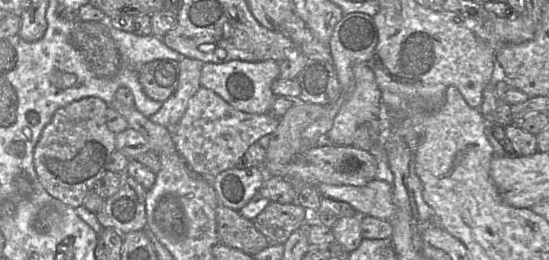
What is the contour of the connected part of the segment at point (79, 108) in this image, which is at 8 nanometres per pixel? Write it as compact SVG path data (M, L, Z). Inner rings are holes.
M97 97L82 98L59 108L44 127L35 145L33 162L40 183L51 196L72 208L82 205L94 184L106 172L109 157L116 150L116 134L106 125L107 108L108 105Z

